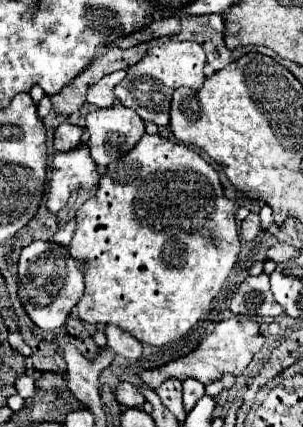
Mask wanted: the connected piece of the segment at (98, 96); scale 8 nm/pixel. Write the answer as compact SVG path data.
M118 70L118 72L112 72L104 78L100 78L94 86L88 88L88 94L86 94L86 100L98 108L110 108L116 98L114 98L114 86L126 76L124 70Z

